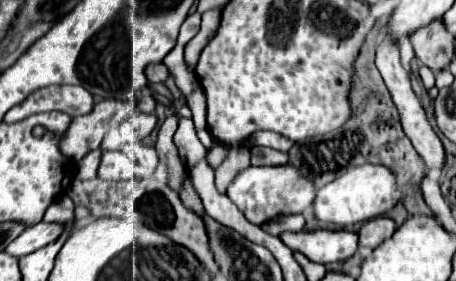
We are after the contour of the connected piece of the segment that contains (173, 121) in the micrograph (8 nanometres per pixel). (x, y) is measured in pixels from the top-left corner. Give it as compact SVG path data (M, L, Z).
M170 115L158 131L156 149L160 155L160 169L164 169L168 173L168 185L174 191L180 191L180 183L182 183L182 175L184 175L184 163L178 155L174 141L172 141L176 129L178 129L178 115Z

